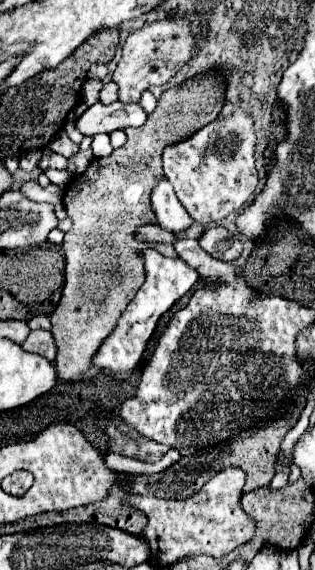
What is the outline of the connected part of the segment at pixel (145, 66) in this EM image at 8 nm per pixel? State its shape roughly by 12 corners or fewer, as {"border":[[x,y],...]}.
{"border":[[187,20],[135,30],[113,72],[118,100],[139,102],[193,54]]}

